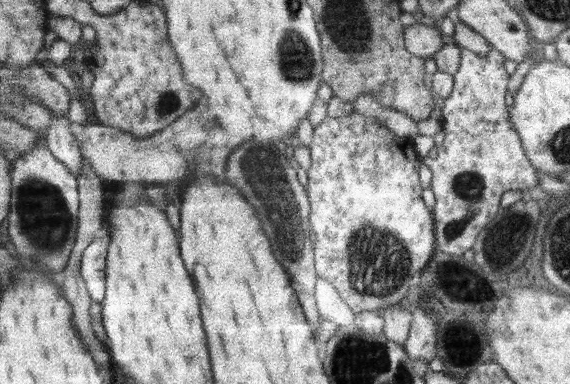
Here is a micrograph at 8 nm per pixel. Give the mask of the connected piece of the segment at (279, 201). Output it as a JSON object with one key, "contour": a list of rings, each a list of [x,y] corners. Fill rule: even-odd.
{"contour":[[[247,142],[236,149],[228,161],[227,174],[223,178],[234,186],[240,186],[242,194],[248,198],[257,210],[257,215],[264,224],[265,233],[272,238],[272,246],[278,260],[284,265],[291,285],[295,288],[303,311],[311,325],[321,324],[321,314],[316,301],[317,270],[315,269],[315,250],[312,248],[314,238],[311,228],[311,206],[306,201],[309,194],[297,182],[294,175],[296,170],[290,168],[286,156],[278,150],[277,143],[273,142]],[[288,166],[288,172],[284,168]]]}

